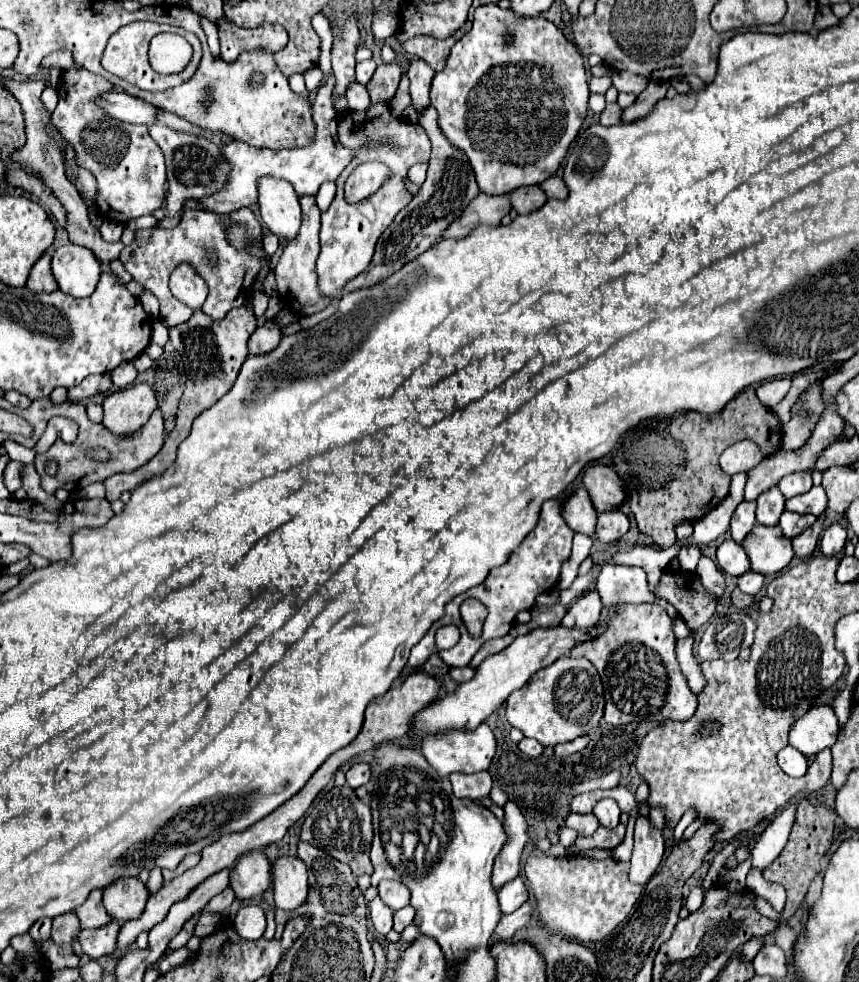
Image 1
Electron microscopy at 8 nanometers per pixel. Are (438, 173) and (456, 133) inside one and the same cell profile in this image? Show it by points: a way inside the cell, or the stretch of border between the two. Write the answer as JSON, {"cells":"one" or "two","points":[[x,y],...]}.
{"cells":"two","points":[[431,105],[438,112],[439,128],[443,131],[446,139],[467,155],[475,171],[480,193]]}

